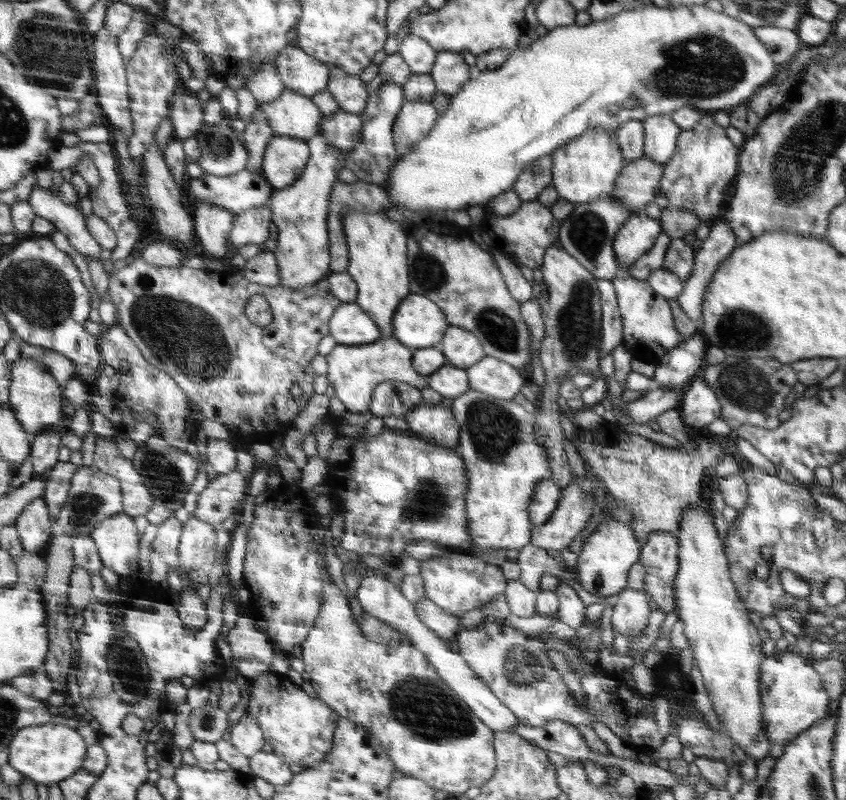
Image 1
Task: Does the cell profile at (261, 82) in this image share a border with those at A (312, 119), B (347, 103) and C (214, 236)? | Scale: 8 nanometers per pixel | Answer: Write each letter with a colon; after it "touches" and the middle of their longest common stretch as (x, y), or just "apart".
A: touches (274, 99)
B: apart
C: apart

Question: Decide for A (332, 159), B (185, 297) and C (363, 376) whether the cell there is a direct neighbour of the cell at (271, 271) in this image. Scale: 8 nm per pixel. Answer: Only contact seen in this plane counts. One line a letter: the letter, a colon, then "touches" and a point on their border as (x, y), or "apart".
A: touches (278, 267)
B: touches (257, 282)
C: apart

